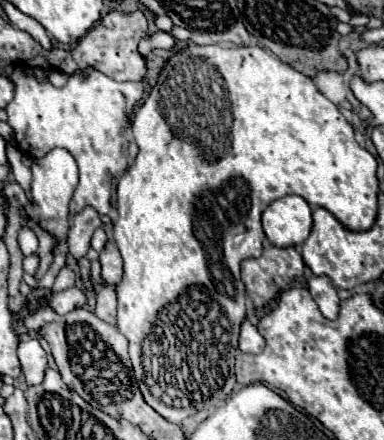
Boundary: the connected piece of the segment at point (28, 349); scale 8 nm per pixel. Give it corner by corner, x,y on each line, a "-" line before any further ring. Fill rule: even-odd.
22,339
18,345
18,359
22,361
22,373
26,377
26,385
40,385
46,371
46,353
40,347
38,339

